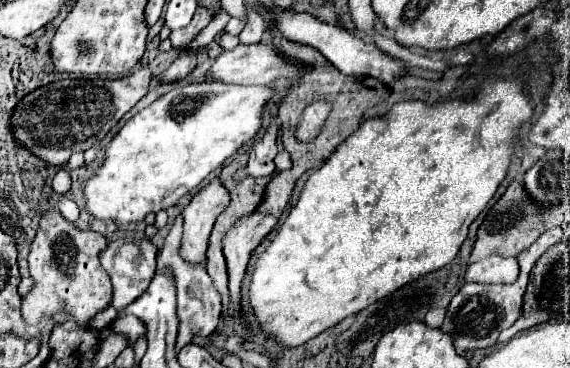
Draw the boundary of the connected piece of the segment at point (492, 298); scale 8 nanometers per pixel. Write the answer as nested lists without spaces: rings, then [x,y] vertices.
[[[539,238],[539,242],[535,242],[533,246],[529,246],[527,250],[523,250],[523,254],[519,254],[519,278],[513,284],[507,286],[479,286],[479,284],[463,284],[459,288],[459,292],[453,296],[449,308],[447,308],[447,316],[445,322],[441,326],[441,330],[445,334],[449,334],[453,338],[453,344],[457,350],[475,350],[475,348],[489,348],[497,342],[499,332],[509,328],[521,314],[521,306],[523,306],[523,294],[529,282],[529,272],[533,268],[533,264],[539,260],[539,256],[551,246],[551,238]]]

